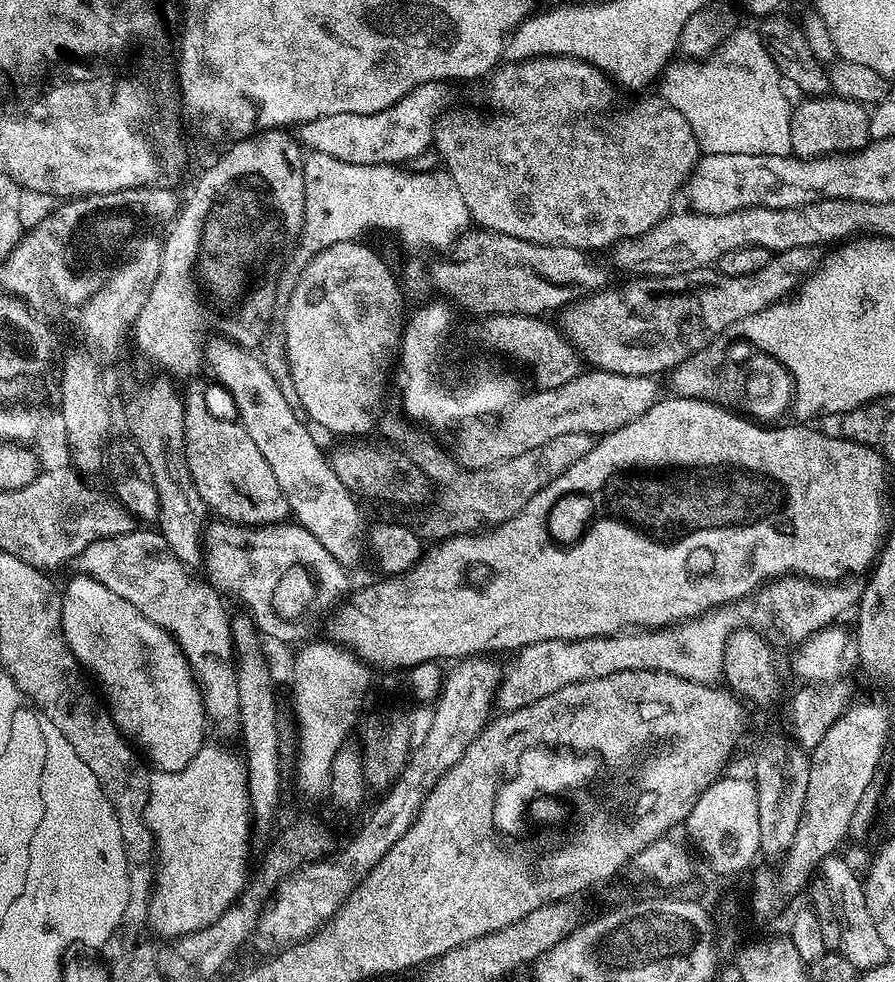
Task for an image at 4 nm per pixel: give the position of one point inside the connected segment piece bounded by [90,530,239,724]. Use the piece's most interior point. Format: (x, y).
(153, 580)

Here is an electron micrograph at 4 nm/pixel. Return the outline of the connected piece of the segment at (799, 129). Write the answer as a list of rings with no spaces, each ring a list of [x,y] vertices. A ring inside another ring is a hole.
[[[829,94],[827,96],[817,96],[815,98],[801,99],[801,104],[798,103],[792,109],[792,125],[790,126],[790,142],[792,143],[792,152],[799,156],[801,160],[810,160],[818,156],[830,156],[833,154],[851,154],[860,151],[861,148],[867,148],[870,139],[868,135],[868,117],[869,109],[865,105],[854,102],[853,100],[843,100],[840,96]]]

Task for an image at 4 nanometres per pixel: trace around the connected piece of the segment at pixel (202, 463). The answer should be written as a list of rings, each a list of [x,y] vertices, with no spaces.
[[[192,392],[186,397],[184,405],[185,416],[185,462],[189,464],[190,477],[194,486],[198,486],[198,494],[202,494],[204,505],[208,507],[209,513],[216,512],[221,521],[229,524],[239,524],[241,526],[267,526],[279,524],[289,519],[290,513],[288,503],[278,486],[277,479],[270,470],[270,465],[266,463],[266,458],[262,458],[262,453],[258,451],[258,446],[254,446],[250,434],[239,422],[227,424],[224,420],[219,420],[214,413],[208,409],[208,404],[204,401],[204,396],[200,392]]]

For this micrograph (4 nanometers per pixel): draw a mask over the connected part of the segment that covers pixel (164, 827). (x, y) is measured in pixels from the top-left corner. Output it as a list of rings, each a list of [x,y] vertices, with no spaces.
[[[205,746],[201,748],[200,753],[196,755],[196,758],[190,762],[190,766],[186,766],[180,772],[161,772],[159,770],[153,771],[149,778],[149,802],[145,808],[145,816],[144,820],[148,824],[149,830],[152,832],[152,841],[155,844],[154,851],[154,869],[155,869],[155,877],[154,877],[154,885],[151,889],[151,900],[149,902],[148,908],[148,919],[147,919],[147,927],[149,929],[153,928],[154,931],[157,932],[157,937],[160,938],[177,938],[186,935],[190,935],[192,932],[200,931],[204,927],[210,927],[212,923],[217,923],[219,918],[221,918],[223,912],[227,910],[232,905],[235,905],[239,900],[240,895],[244,892],[246,888],[246,881],[244,882],[244,878],[248,874],[248,835],[254,832],[253,825],[253,817],[251,812],[249,811],[249,800],[248,800],[248,790],[247,790],[247,774],[245,772],[245,765],[242,763],[241,757],[239,755],[236,756],[232,752],[227,752],[224,748],[211,748],[211,746]]]

